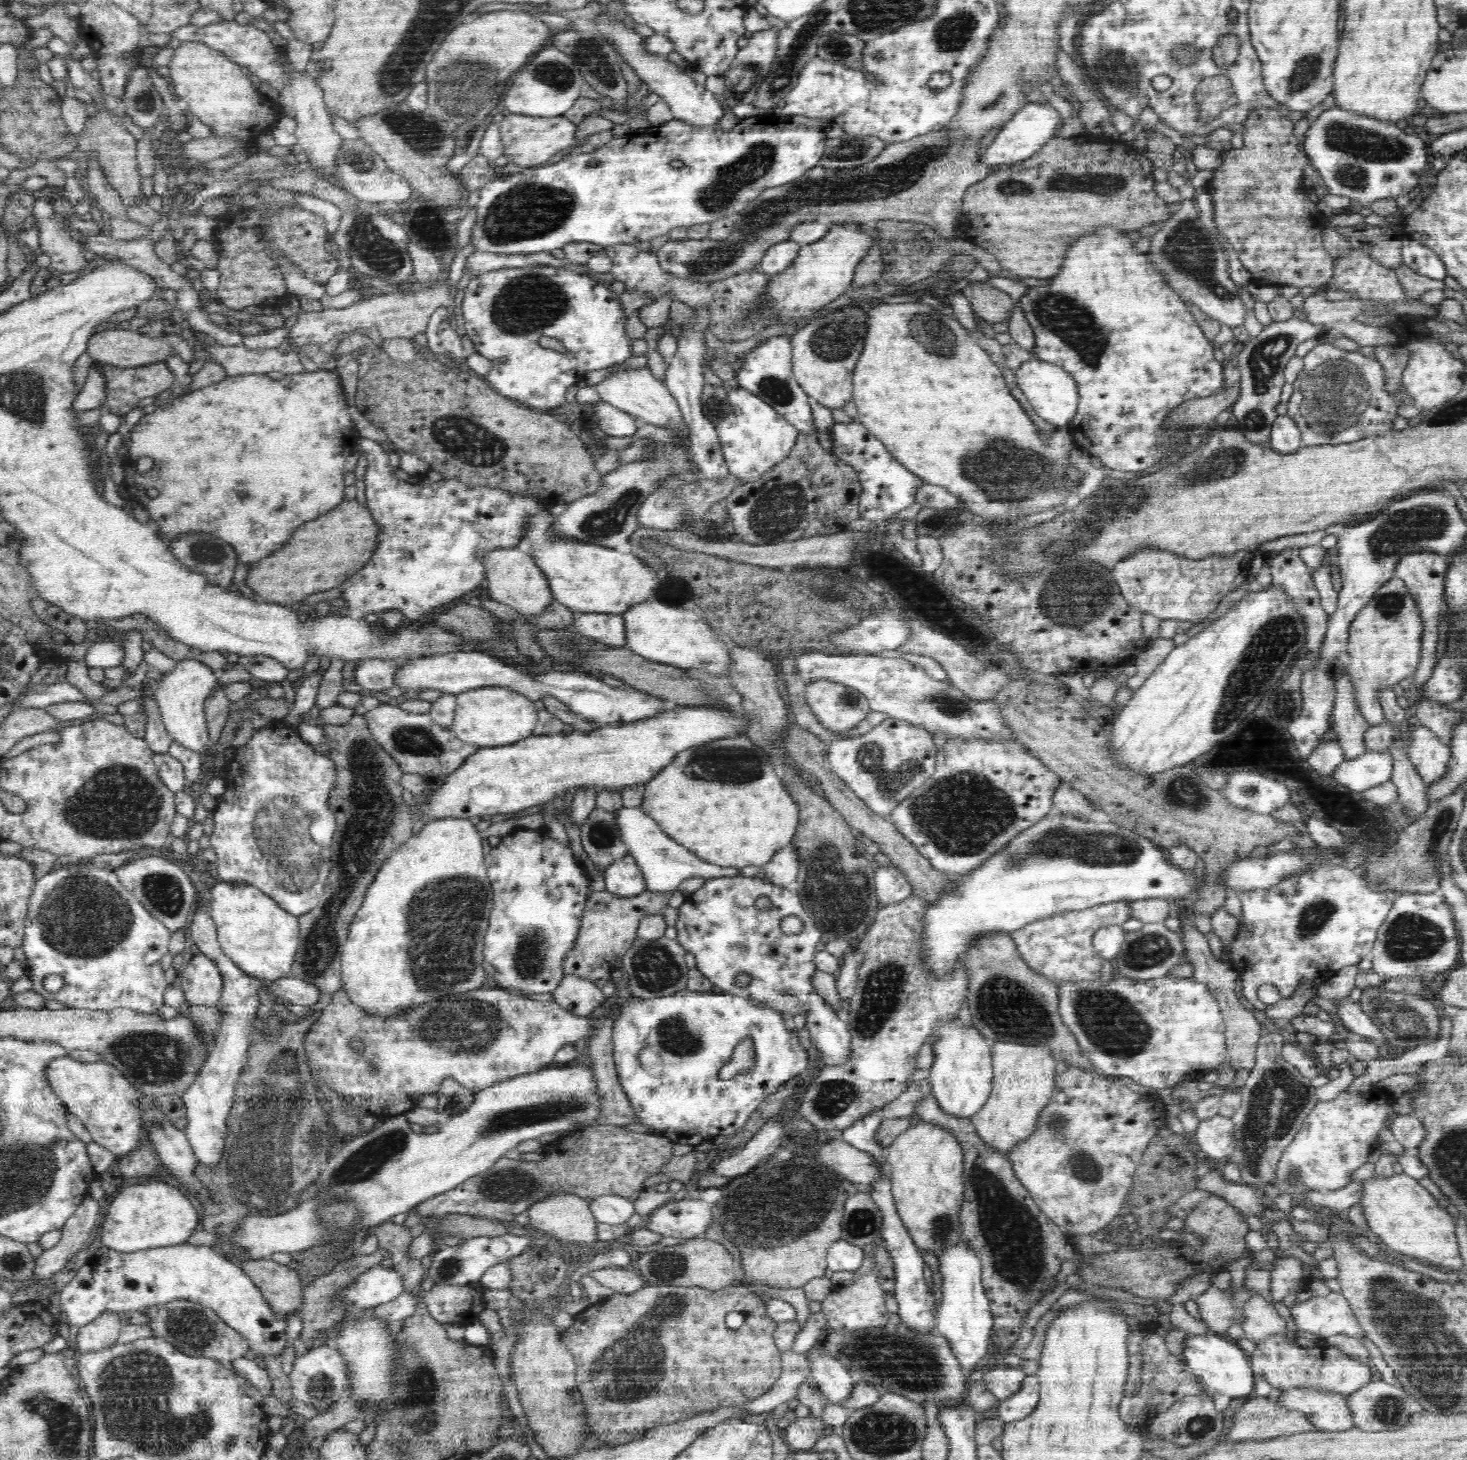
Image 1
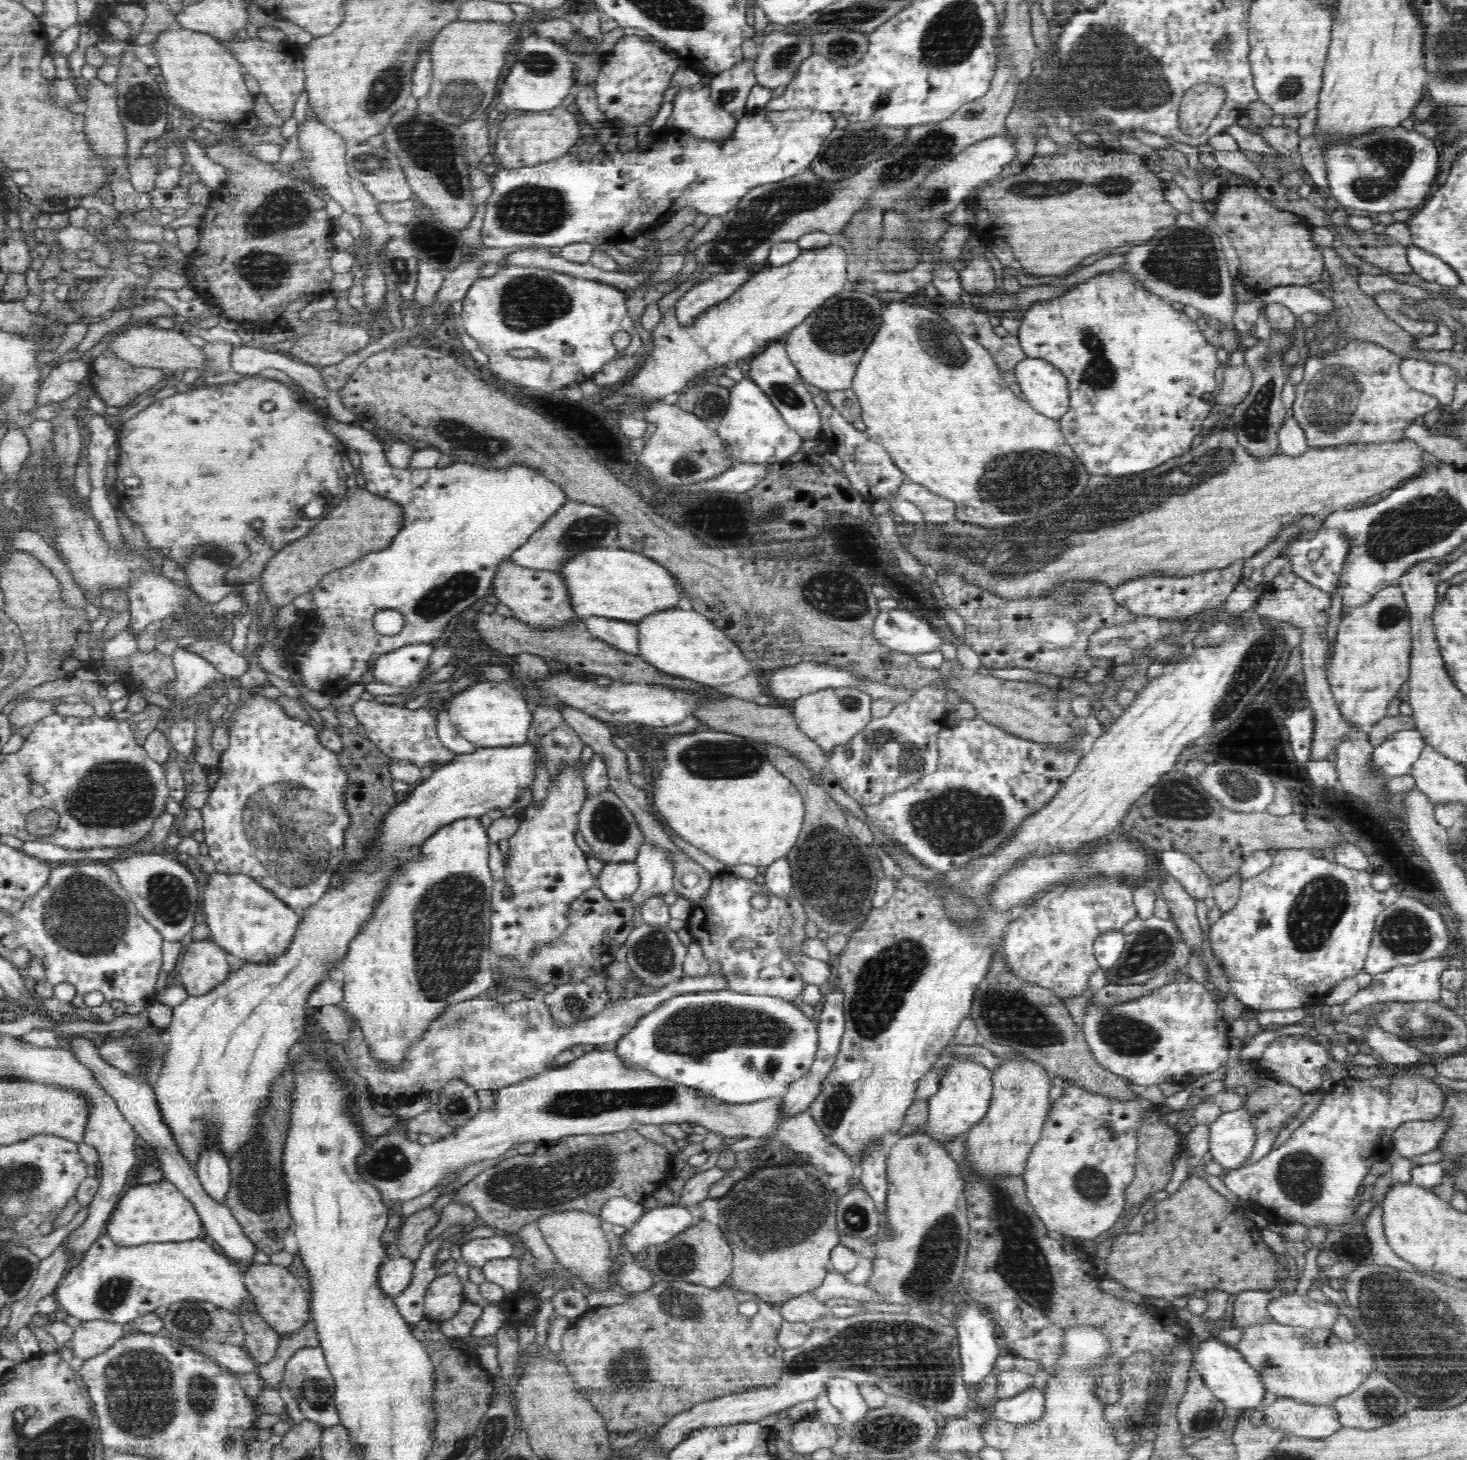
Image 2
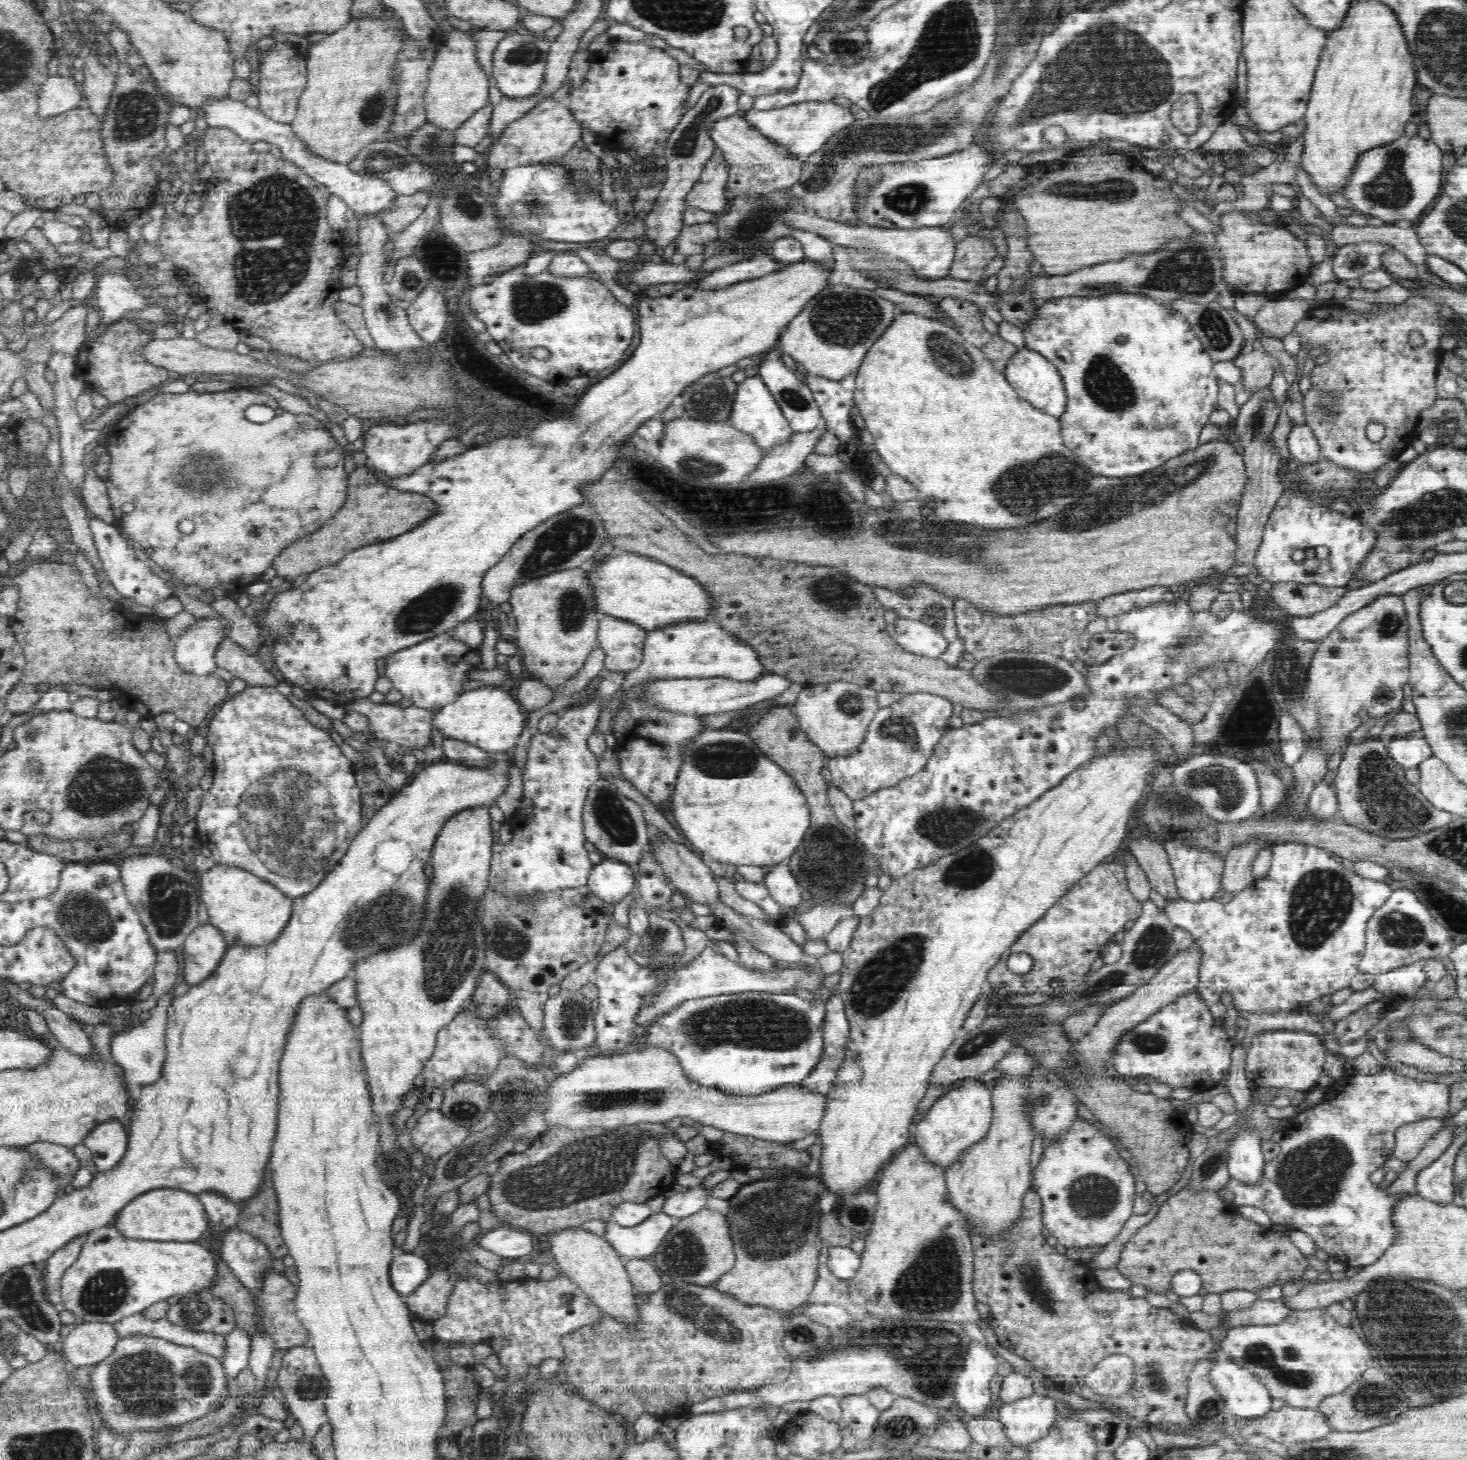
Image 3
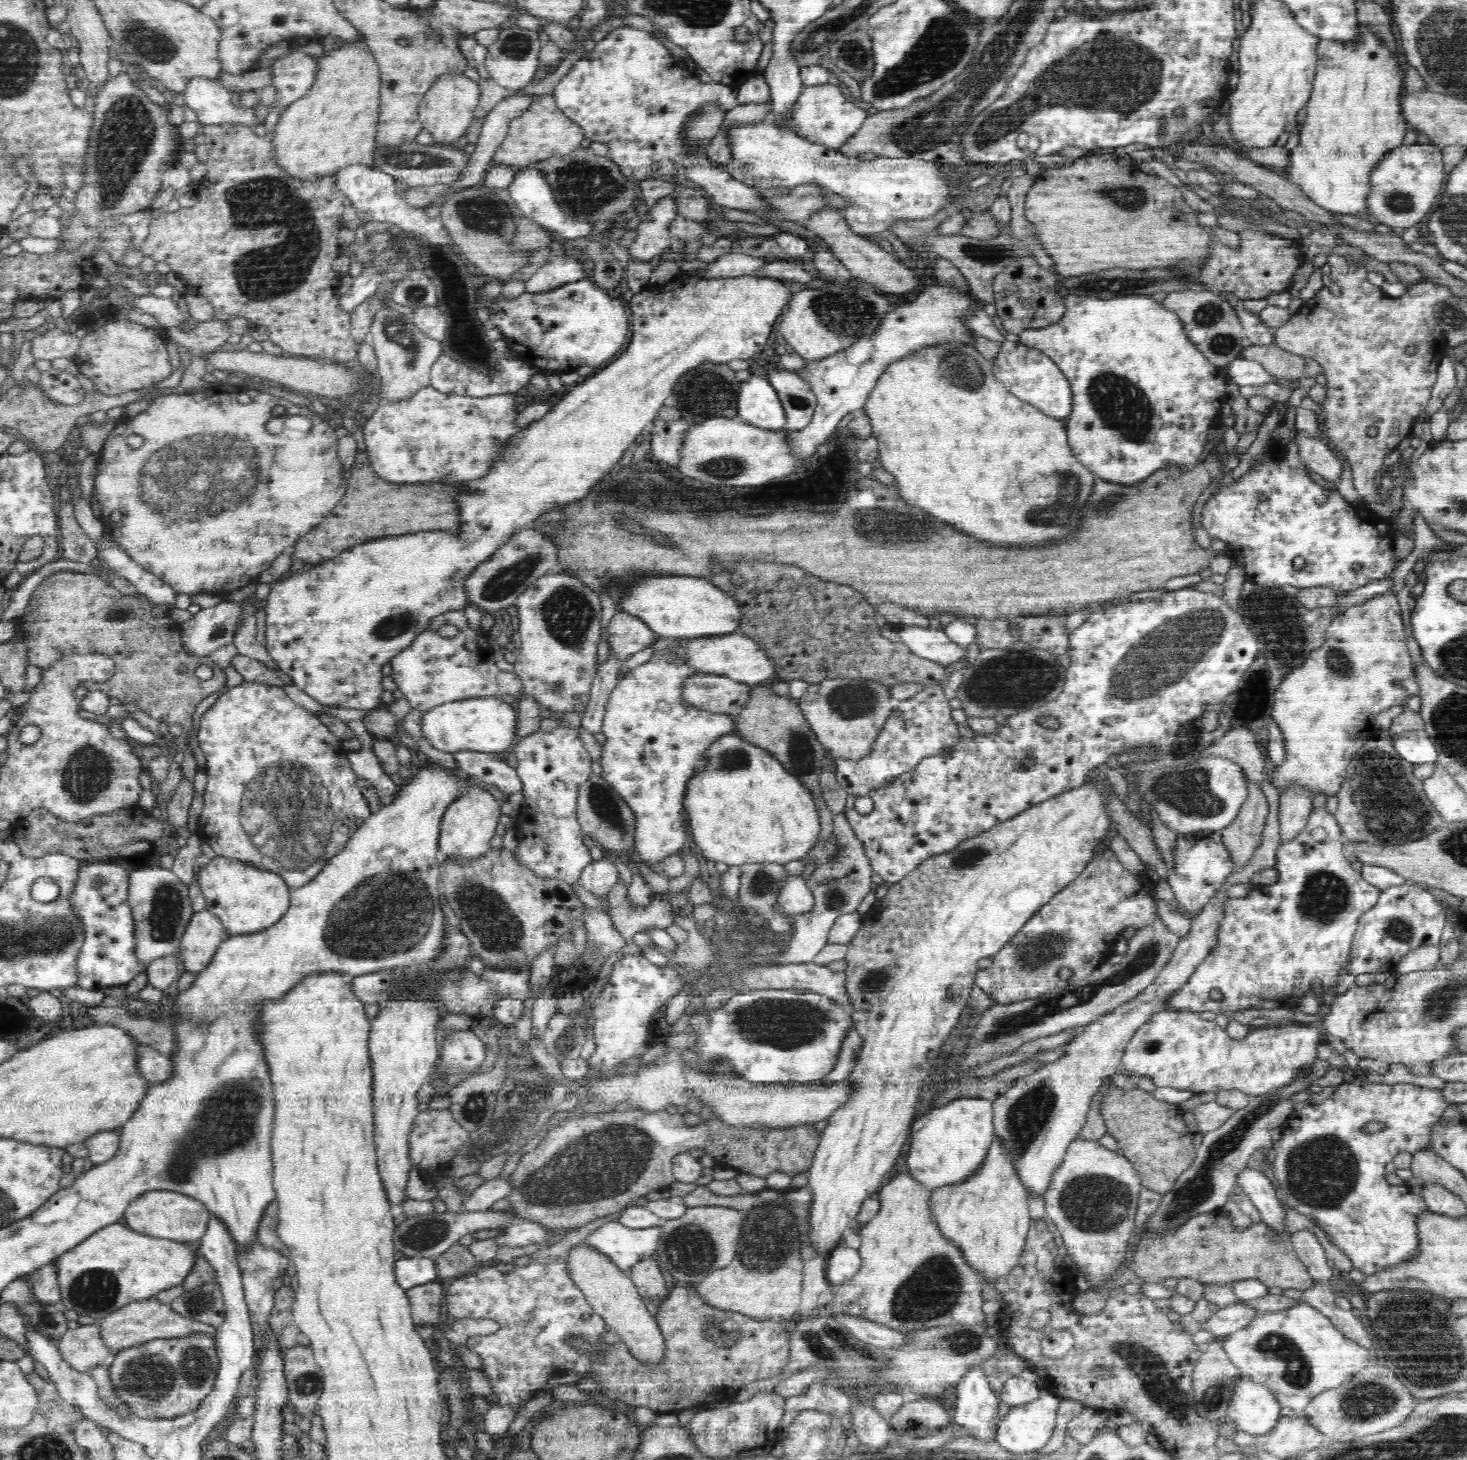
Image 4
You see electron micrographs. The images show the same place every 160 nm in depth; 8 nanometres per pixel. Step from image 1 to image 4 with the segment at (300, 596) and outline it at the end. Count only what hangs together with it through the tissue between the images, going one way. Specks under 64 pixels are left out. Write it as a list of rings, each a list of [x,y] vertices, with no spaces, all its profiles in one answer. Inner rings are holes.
[[[365,455],[354,463],[350,474],[348,494],[342,498],[342,502],[334,508],[334,512],[316,530],[308,532],[308,536],[296,542],[296,548],[288,550],[288,552],[294,552],[291,554],[292,557],[304,563],[316,565],[338,556],[340,552],[356,544],[362,544],[366,540],[380,540],[382,536],[394,536],[400,532],[426,532],[426,530],[463,532],[460,504],[456,502],[459,502],[457,497],[466,495],[469,490],[449,484],[424,482],[410,483],[408,492],[398,492],[398,486],[394,486],[394,483],[387,483],[375,474]],[[346,528],[348,528],[348,534],[342,534]]]

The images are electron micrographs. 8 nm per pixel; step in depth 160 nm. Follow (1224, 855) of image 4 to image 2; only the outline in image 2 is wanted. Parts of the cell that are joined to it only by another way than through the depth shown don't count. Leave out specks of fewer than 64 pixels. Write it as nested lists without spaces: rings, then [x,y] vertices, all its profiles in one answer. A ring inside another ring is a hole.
[[[1168,849],[1162,852],[1160,860],[1167,874],[1179,880],[1191,897],[1204,899],[1208,896],[1211,882],[1202,867],[1190,855],[1176,849]]]

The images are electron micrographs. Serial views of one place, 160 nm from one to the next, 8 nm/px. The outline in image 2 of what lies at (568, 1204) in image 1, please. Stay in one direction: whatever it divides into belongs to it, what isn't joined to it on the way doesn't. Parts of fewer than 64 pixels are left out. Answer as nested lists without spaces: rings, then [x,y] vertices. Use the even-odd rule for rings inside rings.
[[[580,1211],[544,1215],[539,1220],[538,1229],[548,1244],[549,1250],[564,1268],[574,1268],[575,1280],[584,1280],[596,1290],[612,1290],[610,1284],[610,1239],[601,1228],[600,1219],[596,1215],[583,1214]],[[608,1266],[608,1268],[606,1268]],[[604,1268],[604,1270],[600,1270]],[[608,1270],[608,1272],[606,1272]]]

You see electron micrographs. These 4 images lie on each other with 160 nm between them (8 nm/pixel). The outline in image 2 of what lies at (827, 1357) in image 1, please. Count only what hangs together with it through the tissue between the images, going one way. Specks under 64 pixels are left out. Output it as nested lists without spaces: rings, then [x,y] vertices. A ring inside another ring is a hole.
[[[836,1378],[828,1382],[826,1395],[829,1401],[842,1413],[845,1427],[851,1427],[858,1420],[864,1420],[870,1410],[859,1391],[859,1385],[848,1379]]]

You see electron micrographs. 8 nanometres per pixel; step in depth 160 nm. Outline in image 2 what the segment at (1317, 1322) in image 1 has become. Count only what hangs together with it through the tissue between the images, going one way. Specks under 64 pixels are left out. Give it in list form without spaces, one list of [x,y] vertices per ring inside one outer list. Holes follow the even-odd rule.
[[[1295,1292],[1281,1296],[1277,1299],[1272,1299],[1267,1306],[1268,1316],[1277,1323],[1296,1326],[1302,1328],[1327,1328],[1332,1329],[1336,1324],[1336,1318],[1338,1318],[1340,1312],[1334,1303],[1317,1302],[1308,1295],[1298,1295]]]

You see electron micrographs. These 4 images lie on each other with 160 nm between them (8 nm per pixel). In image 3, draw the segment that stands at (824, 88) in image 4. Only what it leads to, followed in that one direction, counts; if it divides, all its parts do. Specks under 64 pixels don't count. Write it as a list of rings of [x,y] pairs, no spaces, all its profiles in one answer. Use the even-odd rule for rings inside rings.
[[[808,100],[798,104],[788,104],[784,108],[773,108],[773,110],[752,108],[746,113],[745,118],[750,125],[760,130],[760,133],[770,137],[772,141],[780,141],[800,159],[806,159],[819,151],[832,135],[856,122],[848,108],[841,107],[832,100]]]

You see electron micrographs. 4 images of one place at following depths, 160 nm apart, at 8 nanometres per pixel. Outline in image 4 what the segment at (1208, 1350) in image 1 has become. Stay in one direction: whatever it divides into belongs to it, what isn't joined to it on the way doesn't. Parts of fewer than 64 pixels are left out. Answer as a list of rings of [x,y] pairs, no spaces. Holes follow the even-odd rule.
[[[1240,1376],[1228,1405],[1229,1431],[1268,1435],[1279,1426],[1281,1404],[1264,1385]]]

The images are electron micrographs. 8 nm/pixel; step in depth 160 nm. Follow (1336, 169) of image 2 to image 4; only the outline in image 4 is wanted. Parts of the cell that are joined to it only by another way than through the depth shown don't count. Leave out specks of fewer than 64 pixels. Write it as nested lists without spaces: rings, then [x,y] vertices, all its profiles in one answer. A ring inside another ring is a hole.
[[[1414,143],[1392,149],[1372,172],[1372,192],[1368,196],[1372,216],[1396,232],[1426,221],[1438,203],[1446,175],[1442,148],[1438,145]]]

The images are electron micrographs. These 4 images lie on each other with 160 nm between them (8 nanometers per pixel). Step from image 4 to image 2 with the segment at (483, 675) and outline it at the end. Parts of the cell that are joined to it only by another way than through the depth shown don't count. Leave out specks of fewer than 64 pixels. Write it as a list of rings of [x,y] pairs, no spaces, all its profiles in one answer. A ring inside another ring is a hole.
[[[410,644],[394,652],[379,656],[372,666],[372,678],[375,682],[392,686],[412,686],[424,682],[424,668],[428,666],[428,658],[432,654],[432,646],[428,644]]]

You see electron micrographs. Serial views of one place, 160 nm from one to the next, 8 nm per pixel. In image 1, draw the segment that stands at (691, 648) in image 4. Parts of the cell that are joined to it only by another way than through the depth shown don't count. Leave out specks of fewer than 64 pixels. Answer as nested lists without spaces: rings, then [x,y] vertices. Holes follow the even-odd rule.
[[[674,577],[671,580],[662,581],[657,589],[655,600],[636,604],[621,614],[626,633],[624,646],[637,655],[657,663],[684,670],[689,668],[706,670],[715,676],[714,683],[719,683],[719,679],[722,676],[726,677],[729,669],[731,663],[729,648],[733,647],[733,643],[718,641],[708,621],[704,622],[693,611],[682,608],[682,604],[691,595],[688,584],[680,578]]]

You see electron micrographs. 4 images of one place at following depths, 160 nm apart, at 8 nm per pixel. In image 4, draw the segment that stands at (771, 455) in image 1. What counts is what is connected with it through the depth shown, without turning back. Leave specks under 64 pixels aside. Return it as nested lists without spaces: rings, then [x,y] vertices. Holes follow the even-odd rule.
[[[752,375],[739,387],[738,418],[764,429],[786,429],[783,404],[768,378]]]

